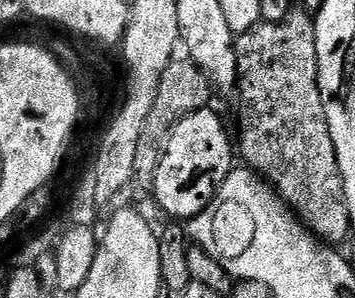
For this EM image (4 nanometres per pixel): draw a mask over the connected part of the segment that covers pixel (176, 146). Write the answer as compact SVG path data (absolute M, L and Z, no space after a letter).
M203 106L196 109L172 128L154 171L156 181L152 188L156 191L156 200L161 210L185 222L206 210L209 202L216 197L216 189L234 167L233 141L232 144L228 141L227 134L220 129L215 114L209 108Z

